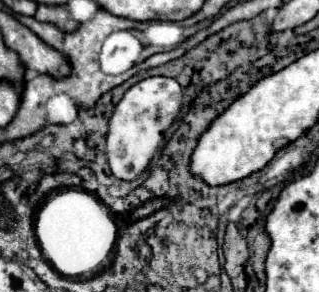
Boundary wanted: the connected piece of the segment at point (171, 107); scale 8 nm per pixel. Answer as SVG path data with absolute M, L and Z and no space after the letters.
M147 77L123 95L109 119L107 133L107 161L117 179L133 181L149 167L155 151L163 141L163 131L173 125L181 105L183 89L175 79L169 77Z

